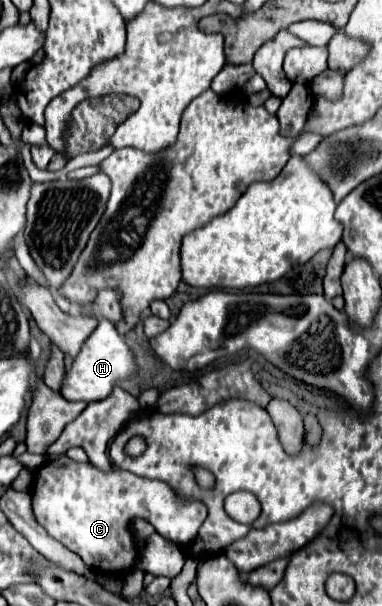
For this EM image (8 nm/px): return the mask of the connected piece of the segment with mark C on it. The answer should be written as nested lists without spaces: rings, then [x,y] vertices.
[[[62,456],[56,462],[48,462],[36,472],[34,492],[36,494],[34,494],[32,506],[34,506],[36,520],[48,530],[52,538],[60,540],[66,548],[76,552],[80,558],[84,558],[84,562],[90,568],[98,572],[120,574],[120,572],[128,572],[130,568],[134,568],[134,558],[138,552],[134,550],[135,538],[130,527],[132,518],[148,520],[156,528],[156,532],[160,532],[162,536],[168,536],[170,540],[186,548],[192,544],[202,522],[206,520],[206,506],[202,502],[178,502],[170,486],[164,482],[140,478],[132,472],[118,470],[118,468],[114,472],[101,472],[92,468],[88,462],[80,464],[80,462],[70,460],[68,456]]]

